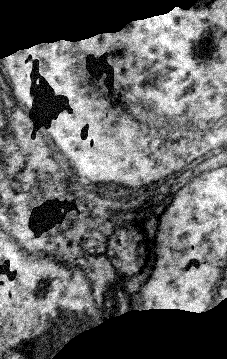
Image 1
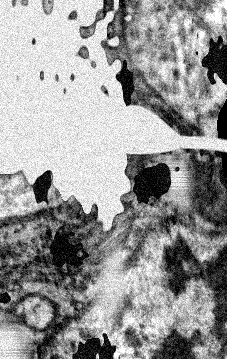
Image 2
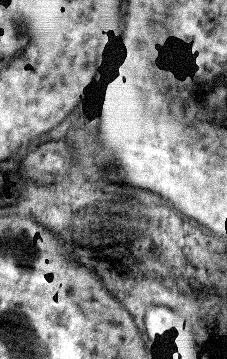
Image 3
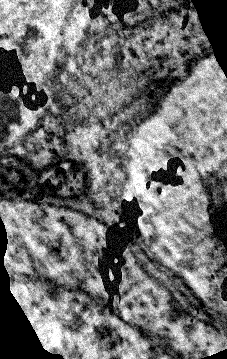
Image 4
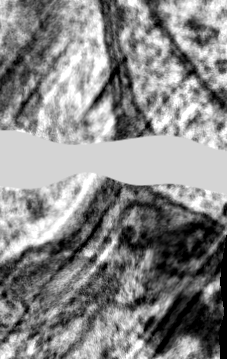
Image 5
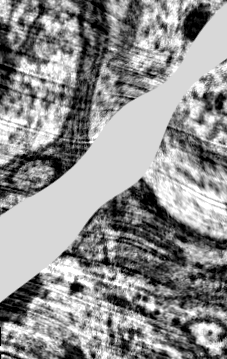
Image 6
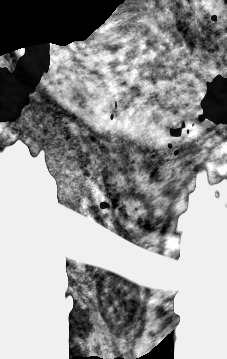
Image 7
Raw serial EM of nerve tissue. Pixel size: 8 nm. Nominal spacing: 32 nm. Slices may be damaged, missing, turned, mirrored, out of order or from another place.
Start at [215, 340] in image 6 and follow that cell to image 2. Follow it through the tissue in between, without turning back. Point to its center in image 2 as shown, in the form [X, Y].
[36, 312]

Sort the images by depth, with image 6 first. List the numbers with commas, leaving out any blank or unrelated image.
6, 1, 2, 3, 4, 5, 7

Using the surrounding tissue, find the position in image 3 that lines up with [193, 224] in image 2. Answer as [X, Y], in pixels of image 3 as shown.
[14, 214]

